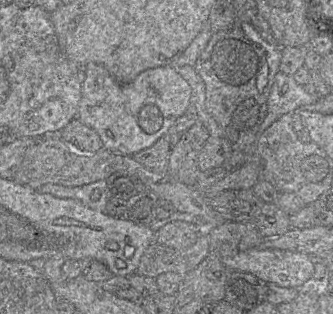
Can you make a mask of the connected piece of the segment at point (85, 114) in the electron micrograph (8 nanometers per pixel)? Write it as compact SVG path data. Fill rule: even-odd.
M91 62L83 68L84 80L81 87L82 95L77 118L84 125L94 129L100 136L103 147L111 152L134 156L140 151L152 147L168 133L174 122L185 114L191 104L191 86L178 73L176 66L147 69L128 84L117 82L102 65Z

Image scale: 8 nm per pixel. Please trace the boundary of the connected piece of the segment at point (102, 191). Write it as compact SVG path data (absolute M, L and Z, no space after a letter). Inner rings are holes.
M106 180L77 187L45 184L37 188L37 190L41 193L51 194L59 198L78 199L89 208L100 212L107 212L108 202L112 198Z

